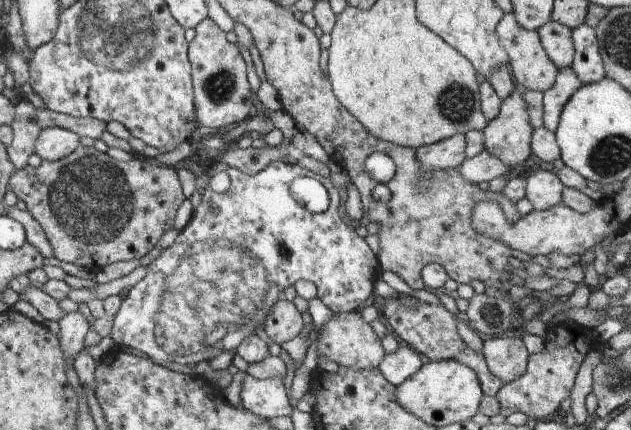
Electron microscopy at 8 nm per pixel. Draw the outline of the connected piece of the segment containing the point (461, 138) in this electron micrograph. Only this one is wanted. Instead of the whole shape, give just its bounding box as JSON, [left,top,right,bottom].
[416,133,467,170]

